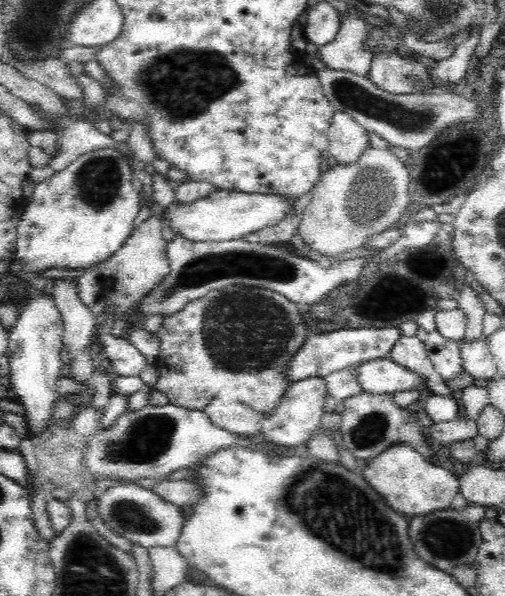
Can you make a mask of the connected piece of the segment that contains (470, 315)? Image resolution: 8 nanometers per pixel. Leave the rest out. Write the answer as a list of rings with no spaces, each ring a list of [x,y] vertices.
[[[464,282],[461,288],[462,290],[456,295],[456,301],[467,318],[464,339],[470,341],[480,339],[484,335],[482,332],[482,322],[484,322],[486,308],[480,297],[478,297],[478,293],[470,284]]]

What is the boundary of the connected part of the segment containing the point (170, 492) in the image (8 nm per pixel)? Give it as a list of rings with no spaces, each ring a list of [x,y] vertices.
[[[193,478],[182,480],[164,479],[161,482],[154,482],[150,490],[161,496],[166,502],[180,507],[194,505],[201,497],[199,484]]]

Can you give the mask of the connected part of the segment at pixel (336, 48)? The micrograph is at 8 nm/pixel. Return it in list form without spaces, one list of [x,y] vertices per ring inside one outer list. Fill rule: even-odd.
[[[360,9],[357,12],[348,11],[341,16],[341,20],[336,38],[330,44],[320,46],[317,54],[326,67],[368,77],[373,56],[366,47],[366,38],[371,21],[364,19]]]

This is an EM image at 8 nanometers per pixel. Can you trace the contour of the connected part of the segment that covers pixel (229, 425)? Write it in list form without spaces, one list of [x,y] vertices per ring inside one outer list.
[[[212,399],[203,411],[215,426],[229,432],[242,436],[261,432],[262,413],[240,402],[225,403],[220,399]]]

